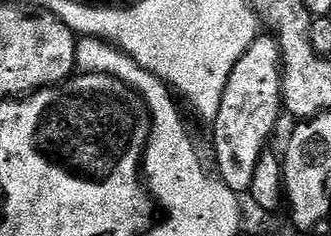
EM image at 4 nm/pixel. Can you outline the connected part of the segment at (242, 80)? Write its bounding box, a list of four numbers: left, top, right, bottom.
[211,36,283,196]

